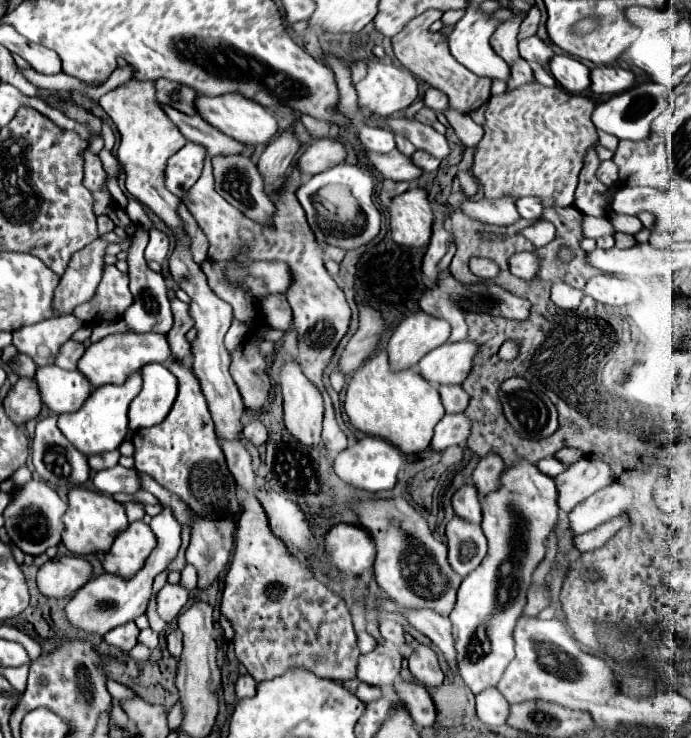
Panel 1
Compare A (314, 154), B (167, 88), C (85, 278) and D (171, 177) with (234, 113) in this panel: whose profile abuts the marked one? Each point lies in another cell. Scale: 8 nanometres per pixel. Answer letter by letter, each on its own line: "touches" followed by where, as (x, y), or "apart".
A: apart
B: touches (195, 105)
C: apart
D: apart

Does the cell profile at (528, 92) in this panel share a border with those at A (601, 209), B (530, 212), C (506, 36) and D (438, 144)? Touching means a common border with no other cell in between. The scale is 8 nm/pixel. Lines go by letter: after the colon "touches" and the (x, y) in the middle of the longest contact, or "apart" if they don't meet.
A: touches (580, 172)
B: touches (533, 196)
C: apart
D: apart

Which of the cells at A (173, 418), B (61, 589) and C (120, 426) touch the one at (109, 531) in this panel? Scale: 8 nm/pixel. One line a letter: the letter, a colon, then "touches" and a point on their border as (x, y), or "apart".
A: apart
B: touches (76, 555)
C: apart

